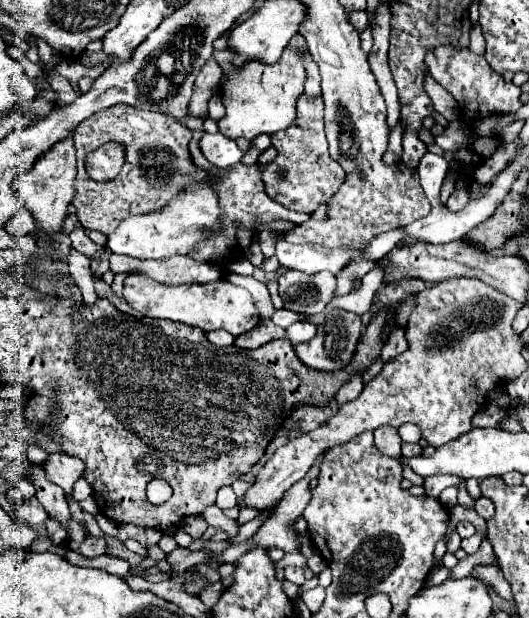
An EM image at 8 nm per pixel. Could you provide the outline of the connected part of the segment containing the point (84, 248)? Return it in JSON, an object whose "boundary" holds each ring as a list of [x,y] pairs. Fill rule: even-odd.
{"boundary":[[[83,228],[73,230],[73,232],[69,234],[69,238],[71,238],[73,248],[79,250],[81,254],[85,254],[89,260],[101,260],[101,256],[105,254],[105,246],[95,244],[93,240],[89,240],[89,238],[85,236],[85,230],[83,230]]]}

